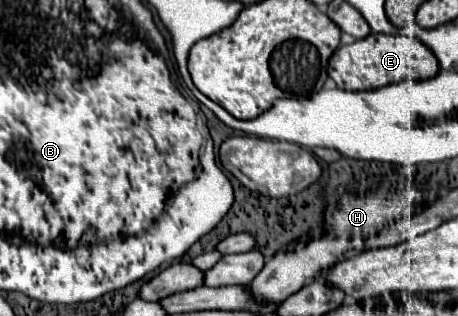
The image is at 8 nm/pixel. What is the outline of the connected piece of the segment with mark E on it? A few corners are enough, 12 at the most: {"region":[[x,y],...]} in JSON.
{"region":[[408,36],[340,46],[328,76],[342,90],[428,80],[440,66]]}

